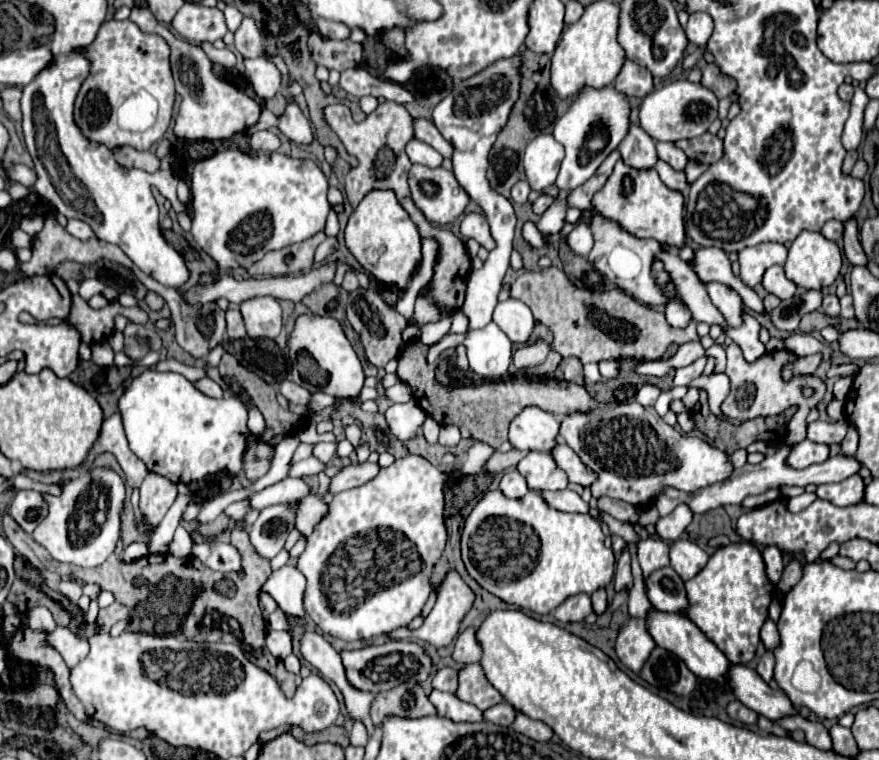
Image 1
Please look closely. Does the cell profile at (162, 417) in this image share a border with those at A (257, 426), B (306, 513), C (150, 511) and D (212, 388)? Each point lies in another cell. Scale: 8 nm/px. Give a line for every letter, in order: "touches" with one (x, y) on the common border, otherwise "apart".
A: touches (247, 415)
B: apart
C: touches (163, 477)
D: touches (204, 393)

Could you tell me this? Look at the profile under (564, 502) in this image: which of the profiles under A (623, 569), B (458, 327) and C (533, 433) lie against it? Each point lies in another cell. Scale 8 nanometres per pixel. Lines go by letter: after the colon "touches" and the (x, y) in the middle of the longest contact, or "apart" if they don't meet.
A: apart
B: apart
C: apart

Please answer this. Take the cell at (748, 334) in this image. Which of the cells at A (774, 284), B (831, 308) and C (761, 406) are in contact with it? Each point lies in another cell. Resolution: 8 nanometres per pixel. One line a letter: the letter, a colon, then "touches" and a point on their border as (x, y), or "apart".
A: apart
B: apart
C: touches (744, 356)

